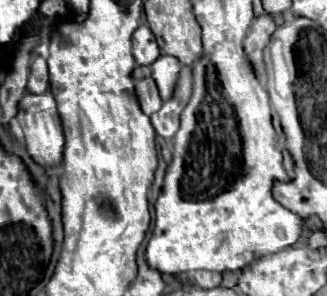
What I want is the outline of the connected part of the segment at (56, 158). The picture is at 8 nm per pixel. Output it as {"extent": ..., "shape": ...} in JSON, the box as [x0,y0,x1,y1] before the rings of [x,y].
{"extent":[16,91,66,167],"shape":[[[48,91],[42,93],[42,95],[26,93],[20,99],[16,119],[22,125],[22,131],[24,131],[24,137],[26,137],[26,149],[28,149],[32,159],[38,165],[44,165],[44,167],[58,167],[58,165],[62,165],[62,153],[64,153],[64,143],[66,141],[64,141],[62,121],[60,121],[54,97]]]}

